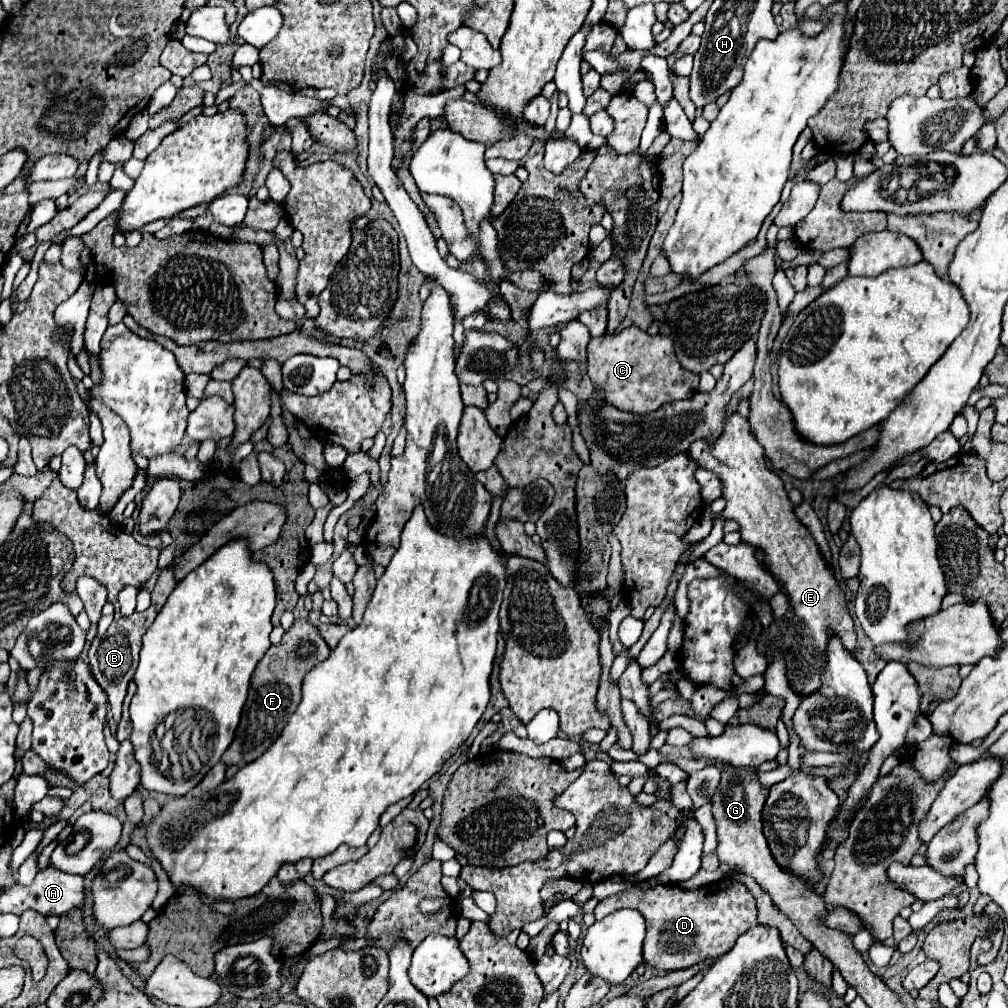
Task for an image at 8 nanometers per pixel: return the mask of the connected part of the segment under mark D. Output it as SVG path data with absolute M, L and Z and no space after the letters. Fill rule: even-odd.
M722 879L716 885L700 887L694 891L676 885L658 885L650 889L626 889L612 897L602 899L594 915L604 919L618 909L636 909L646 919L644 937L644 961L660 971L688 969L704 959L716 959L728 953L736 939L758 925L756 903L750 891L738 879Z

